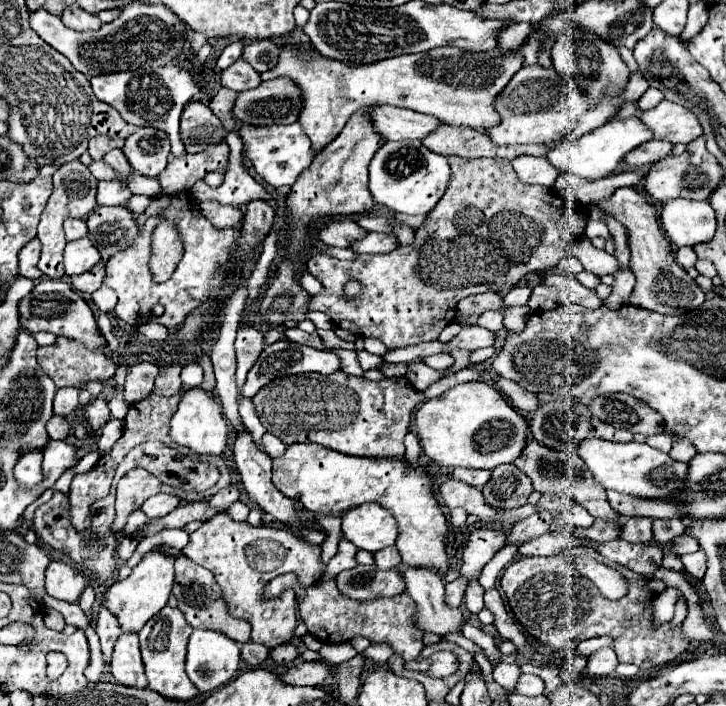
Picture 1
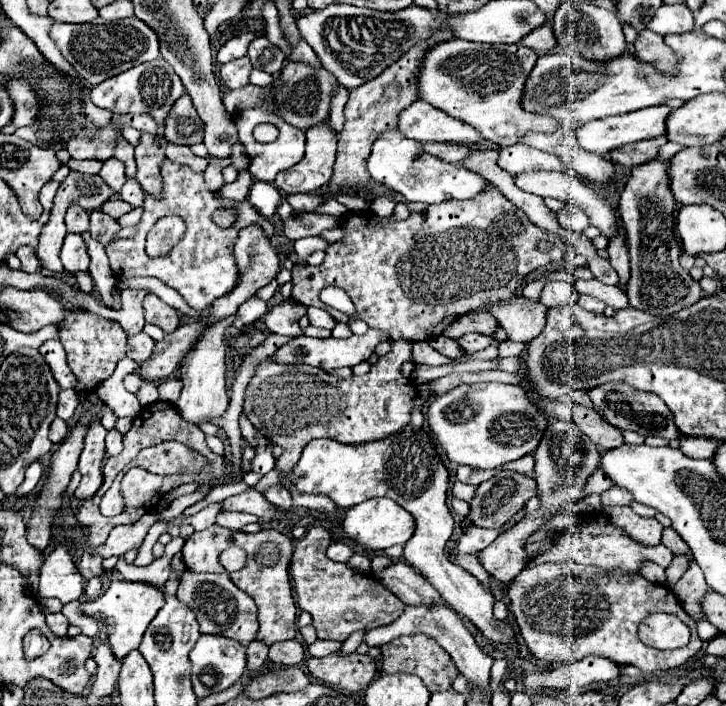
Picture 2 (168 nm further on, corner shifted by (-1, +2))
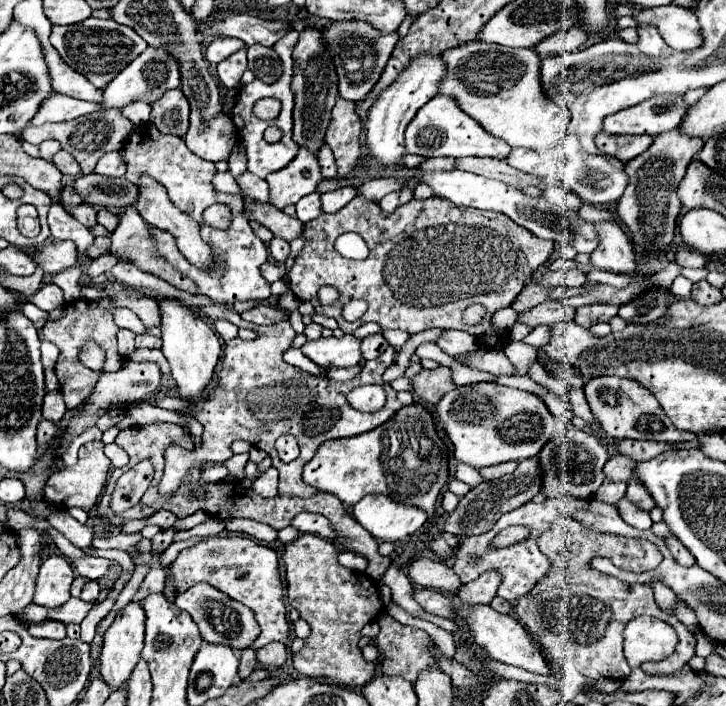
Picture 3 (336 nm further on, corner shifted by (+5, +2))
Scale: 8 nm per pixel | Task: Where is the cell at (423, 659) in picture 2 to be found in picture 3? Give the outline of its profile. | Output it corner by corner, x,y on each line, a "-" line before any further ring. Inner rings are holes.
383,613
377,617
377,623
381,625
381,631
375,639
375,645
379,647
379,651
383,653
383,673
385,675
399,675
403,679
409,679
409,681
415,681
417,675
427,669
427,667
437,667
437,659
435,655
431,653
431,639
425,631
419,631
415,627
409,627
409,625
401,625
399,621
395,621
391,615

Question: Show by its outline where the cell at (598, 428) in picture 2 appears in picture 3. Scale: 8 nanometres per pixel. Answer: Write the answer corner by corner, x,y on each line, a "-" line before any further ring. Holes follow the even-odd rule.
631,439
619,441
619,453
621,453
621,455
627,455
627,457
631,457
631,459
637,459
639,463
641,463
641,461
649,461
649,459
661,455
663,451
669,451
669,449
675,449
673,443
631,441

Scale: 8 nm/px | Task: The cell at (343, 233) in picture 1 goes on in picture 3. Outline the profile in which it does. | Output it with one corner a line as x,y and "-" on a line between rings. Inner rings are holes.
253,201
251,205
245,205
245,217
265,225
275,237
283,237
285,241
293,241
303,233
303,223
299,219
285,215
269,203

